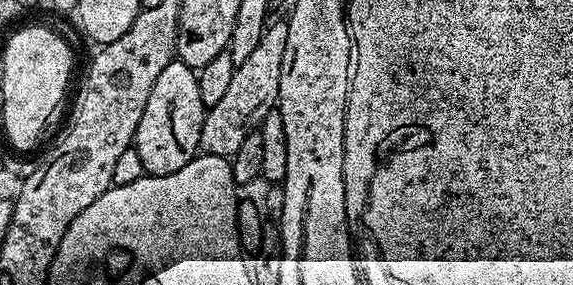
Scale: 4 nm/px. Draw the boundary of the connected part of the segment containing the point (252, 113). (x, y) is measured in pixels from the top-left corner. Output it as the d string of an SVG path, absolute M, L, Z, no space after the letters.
M285 19L274 21L266 26L254 52L245 61L236 64L223 98L206 110L203 126L200 129L199 149L202 154L232 158L243 145L245 136L256 130L267 113L276 108L279 82L284 75L283 56L289 23Z

